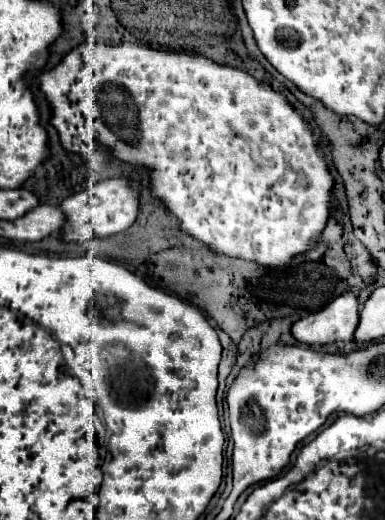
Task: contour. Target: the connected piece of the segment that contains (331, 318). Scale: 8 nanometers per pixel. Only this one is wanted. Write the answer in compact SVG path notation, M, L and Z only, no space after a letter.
M346 292L334 298L328 308L308 314L292 324L292 336L300 344L326 346L334 342L350 342L358 324L356 296Z

